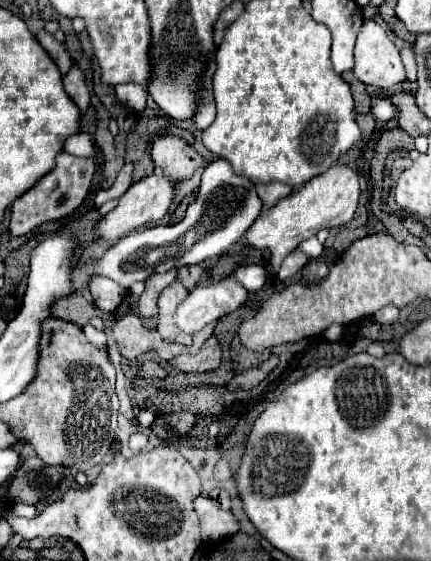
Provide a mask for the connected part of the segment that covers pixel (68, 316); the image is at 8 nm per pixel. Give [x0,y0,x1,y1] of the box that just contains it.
[53,295,114,325]

